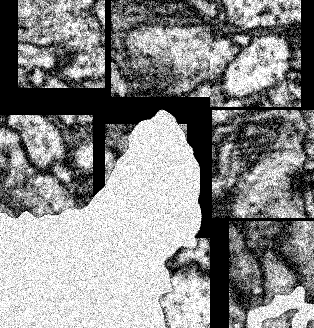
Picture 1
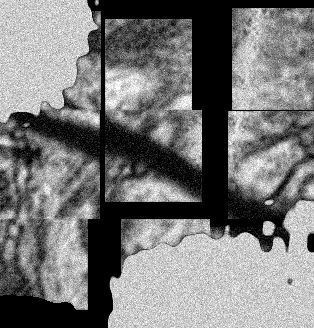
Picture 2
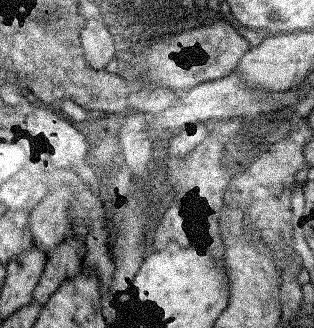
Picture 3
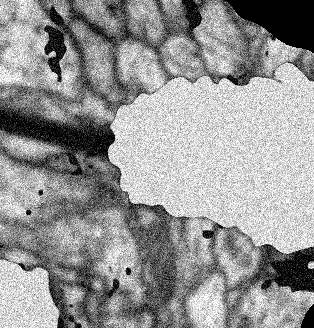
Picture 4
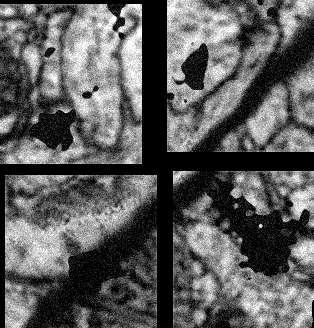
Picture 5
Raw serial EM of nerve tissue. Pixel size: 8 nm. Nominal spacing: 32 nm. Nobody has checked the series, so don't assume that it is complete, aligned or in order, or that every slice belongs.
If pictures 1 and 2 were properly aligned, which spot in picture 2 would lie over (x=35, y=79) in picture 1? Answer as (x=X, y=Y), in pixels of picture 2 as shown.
(x=312, y=138)

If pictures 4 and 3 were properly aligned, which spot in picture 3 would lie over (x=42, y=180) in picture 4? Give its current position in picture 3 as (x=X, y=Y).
(x=233, y=251)

